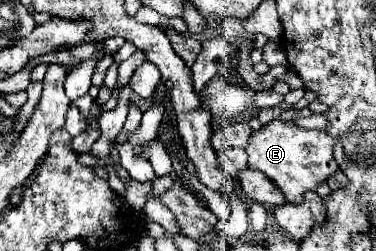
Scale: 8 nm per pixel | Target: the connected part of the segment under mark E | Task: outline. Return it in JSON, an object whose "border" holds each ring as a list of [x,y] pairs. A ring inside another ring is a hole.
{"border":[[[276,119],[250,135],[246,145],[248,169],[270,175],[270,181],[278,187],[288,203],[300,203],[304,191],[316,191],[320,183],[336,173],[338,165],[334,161],[332,147],[332,137],[328,137],[324,131],[304,129]]]}

